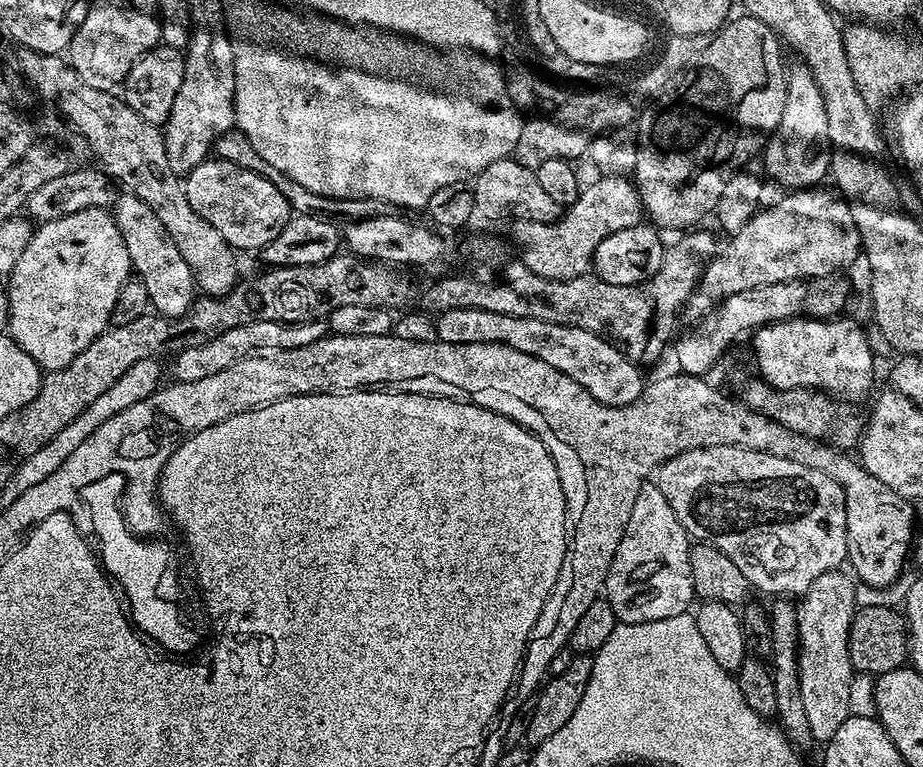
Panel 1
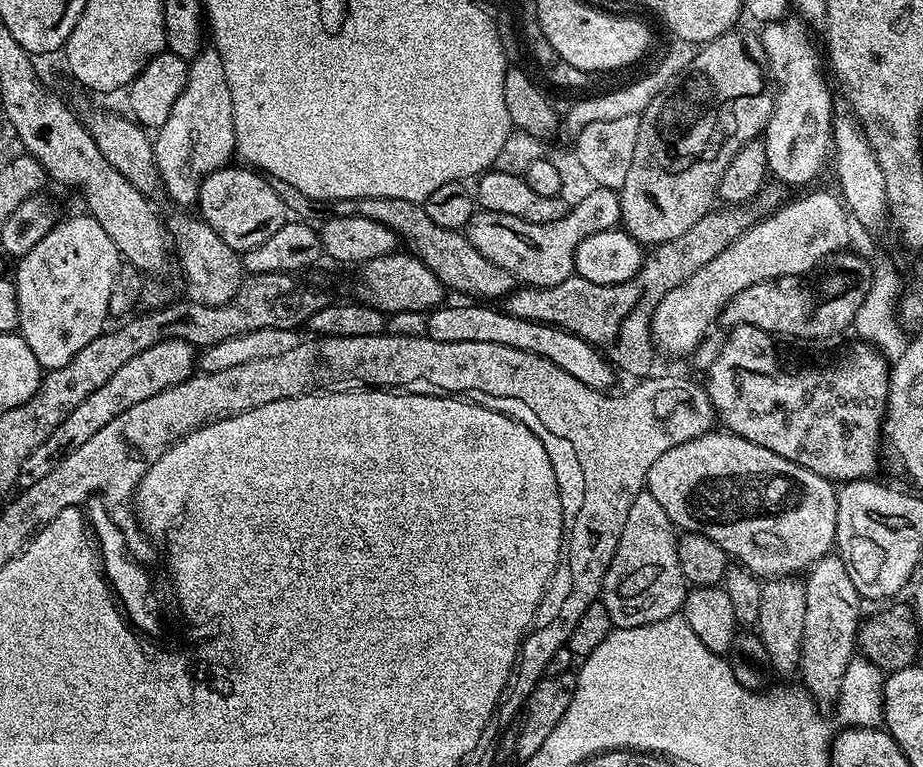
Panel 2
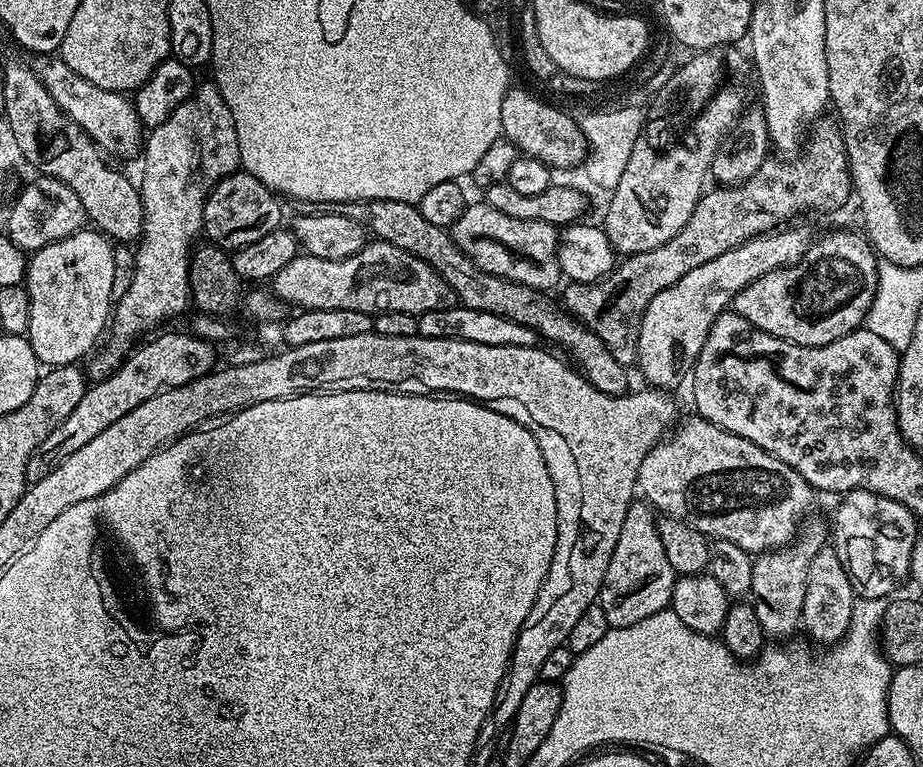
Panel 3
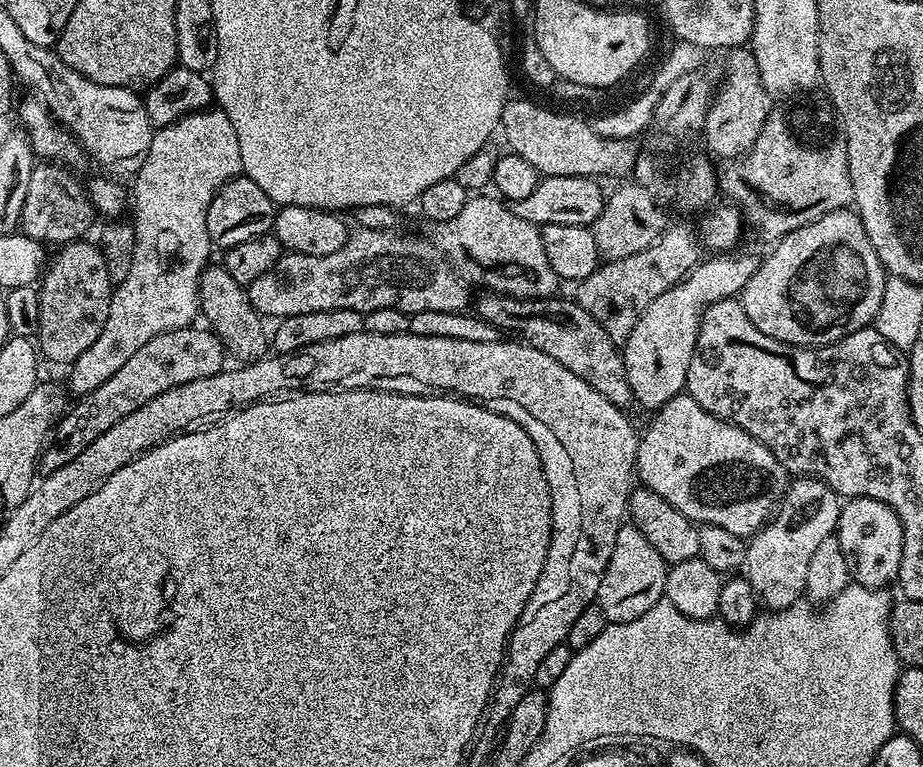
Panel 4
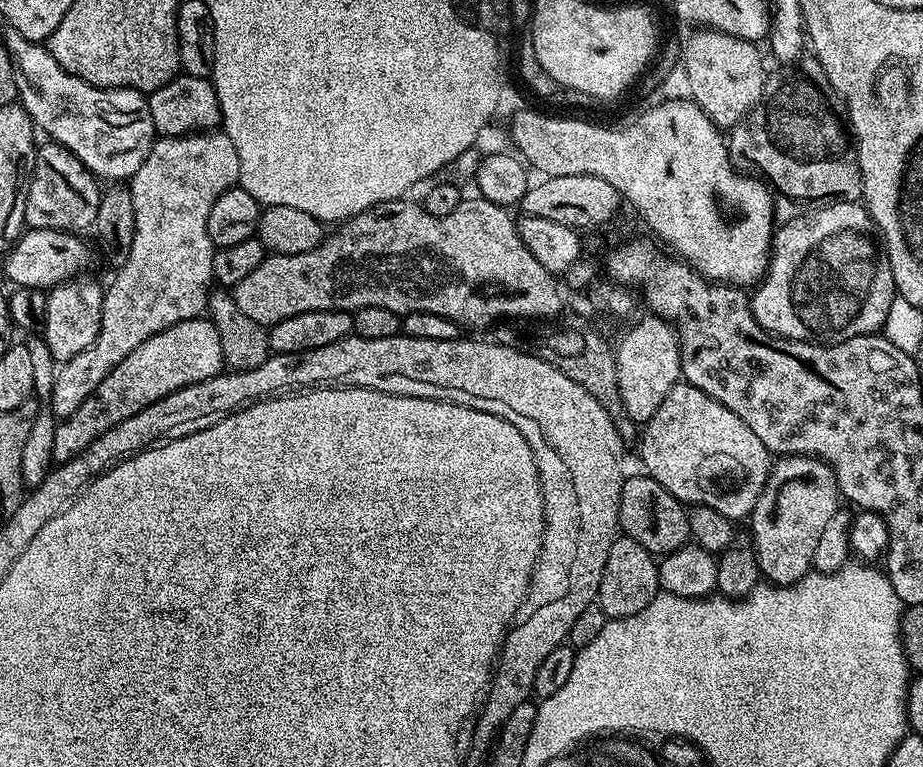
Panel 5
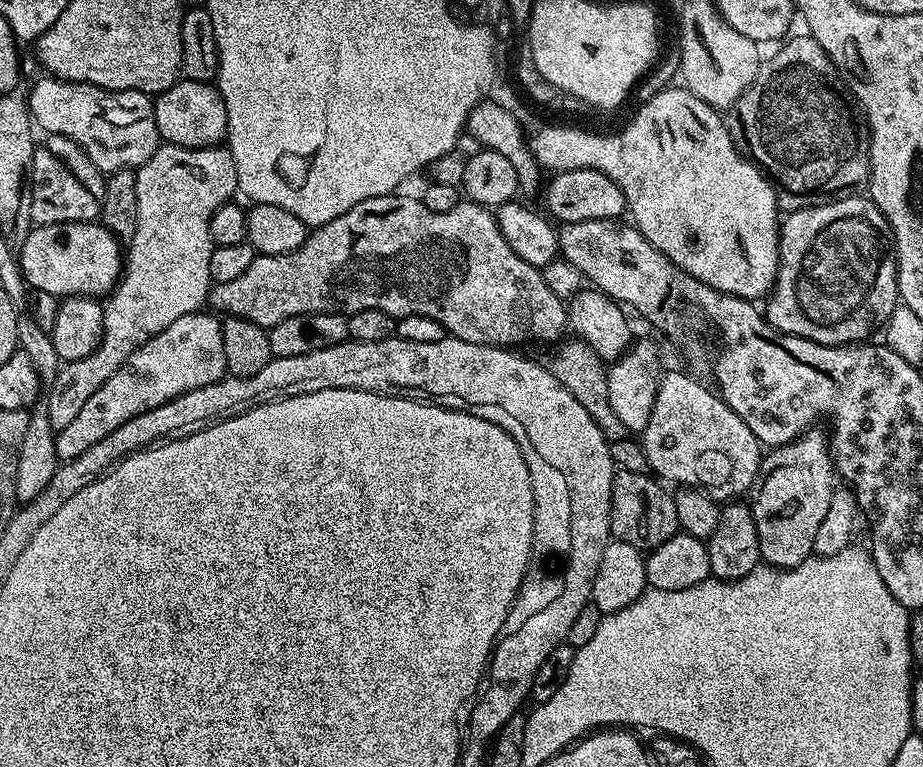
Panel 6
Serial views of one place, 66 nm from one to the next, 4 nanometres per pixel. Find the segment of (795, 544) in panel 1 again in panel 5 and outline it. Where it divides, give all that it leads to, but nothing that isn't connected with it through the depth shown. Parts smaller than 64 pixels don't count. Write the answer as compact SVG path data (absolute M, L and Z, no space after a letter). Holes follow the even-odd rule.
M681 382L675 384L666 394L666 402L658 406L654 418L643 425L644 437L640 440L640 460L644 463L643 471L664 487L675 500L685 506L699 506L716 510L726 519L739 522L740 519L751 517L754 506L768 480L774 463L768 448L754 435L754 430L738 418L726 406L710 398L693 384Z

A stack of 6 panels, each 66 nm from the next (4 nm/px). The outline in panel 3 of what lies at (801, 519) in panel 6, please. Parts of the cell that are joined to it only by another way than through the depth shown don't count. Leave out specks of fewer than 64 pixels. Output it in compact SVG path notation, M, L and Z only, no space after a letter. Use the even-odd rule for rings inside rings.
M820 524L805 527L793 539L792 543L785 544L767 554L760 554L752 561L754 578L752 579L751 595L756 596L754 607L758 614L758 622L762 626L765 637L780 642L784 636L792 636L801 627L802 606L806 602L806 578L810 575L810 562L814 554L826 544L826 528Z

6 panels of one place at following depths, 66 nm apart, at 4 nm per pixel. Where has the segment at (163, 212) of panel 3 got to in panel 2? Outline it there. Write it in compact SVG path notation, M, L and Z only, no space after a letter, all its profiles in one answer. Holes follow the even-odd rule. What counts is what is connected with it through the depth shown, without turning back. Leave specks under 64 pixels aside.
M205 47L190 61L186 86L178 102L174 102L170 118L155 129L152 149L163 191L168 191L176 206L195 205L200 199L200 183L204 178L233 163L237 155L234 106L230 86L226 86L226 70L222 70L222 58L215 47Z

